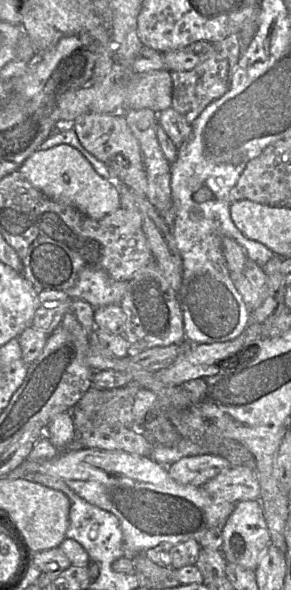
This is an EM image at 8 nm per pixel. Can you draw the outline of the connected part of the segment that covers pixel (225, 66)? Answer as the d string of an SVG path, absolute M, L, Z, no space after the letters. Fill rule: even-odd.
M239 33L213 43L212 53L202 63L188 71L170 71L173 90L171 108L192 124L214 100L222 97L230 87L232 74L241 55Z

